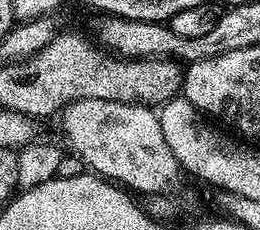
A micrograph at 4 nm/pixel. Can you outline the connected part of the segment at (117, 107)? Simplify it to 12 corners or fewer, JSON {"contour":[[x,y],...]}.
{"contour":[[81,98],[59,115],[98,176],[158,194],[181,168],[146,104]]}

